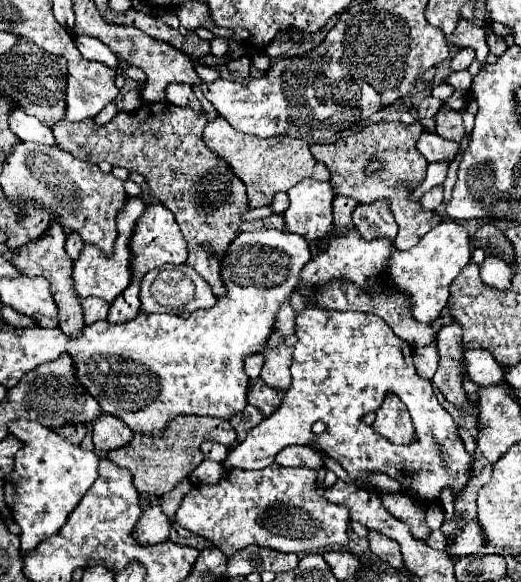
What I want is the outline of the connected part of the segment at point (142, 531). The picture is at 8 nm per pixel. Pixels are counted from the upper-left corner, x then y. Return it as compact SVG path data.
M142 497L142 521L138 521L134 537L140 545L154 545L160 541L166 541L170 535L170 519L158 509L158 497Z

